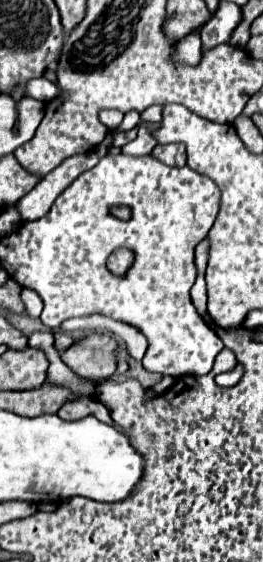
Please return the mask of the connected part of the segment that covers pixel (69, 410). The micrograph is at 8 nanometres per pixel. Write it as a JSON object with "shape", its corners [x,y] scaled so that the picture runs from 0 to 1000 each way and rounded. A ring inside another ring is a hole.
{"shape":[[[308,705],[308,708],[285,708],[285,712],[255,712],[224,726],[217,737],[240,747],[300,747],[300,744],[323,744],[323,740],[361,740],[369,747],[384,747],[399,754],[430,754],[407,722],[384,712],[369,712],[361,705]]]}

